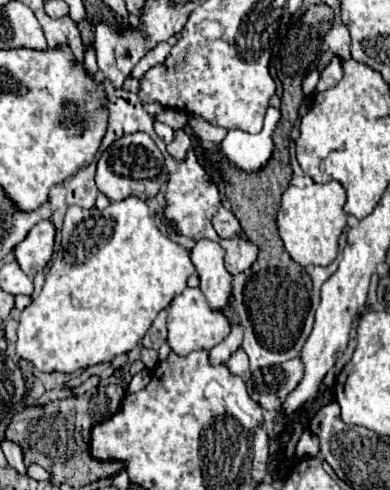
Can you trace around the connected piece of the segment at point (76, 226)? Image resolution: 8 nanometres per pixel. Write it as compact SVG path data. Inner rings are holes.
M136 196L112 202L102 212L80 206L68 208L60 250L52 258L46 284L40 296L20 312L16 354L32 362L40 372L72 374L100 362L112 362L116 356L136 348L158 312L186 288L188 276L194 274L190 252L164 236L158 226L160 218Z

